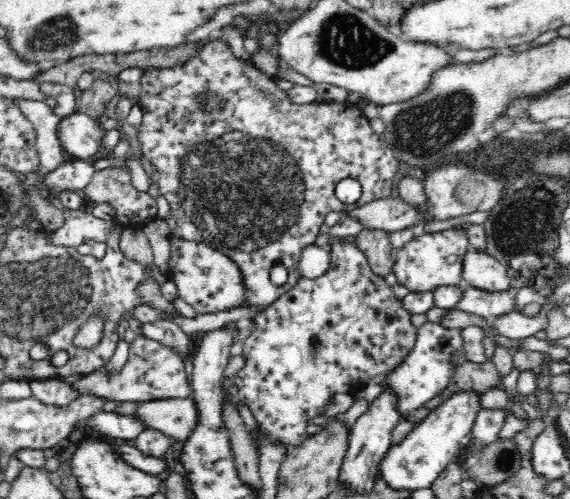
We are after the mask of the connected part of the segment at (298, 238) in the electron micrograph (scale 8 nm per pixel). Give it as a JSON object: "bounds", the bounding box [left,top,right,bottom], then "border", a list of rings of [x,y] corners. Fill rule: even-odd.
{"bounds":[134,38,398,311],"border":[[[217,38],[213,42],[206,39],[197,56],[186,65],[173,66],[170,69],[146,68],[145,74],[141,77],[140,85],[142,90],[138,98],[138,103],[144,110],[144,117],[142,124],[134,128],[137,133],[137,139],[141,144],[141,151],[156,167],[157,174],[159,175],[159,193],[167,200],[170,216],[176,222],[172,235],[179,236],[181,240],[199,241],[212,247],[212,250],[219,250],[220,254],[225,254],[232,262],[235,262],[237,268],[239,268],[244,287],[241,306],[244,308],[254,308],[254,310],[259,311],[263,311],[274,303],[277,298],[280,298],[282,294],[290,290],[299,281],[299,278],[302,277],[299,271],[301,250],[316,242],[316,238],[320,234],[320,228],[325,224],[324,218],[326,214],[328,212],[356,210],[356,208],[360,208],[364,204],[370,204],[372,201],[390,197],[392,177],[398,170],[398,162],[396,161],[392,145],[386,141],[384,135],[375,133],[375,130],[370,126],[370,118],[366,118],[365,112],[358,108],[356,104],[354,105],[348,100],[342,103],[295,104],[287,97],[284,90],[276,86],[274,81],[274,78],[256,69],[253,64],[235,58],[229,44],[222,39]],[[206,96],[217,96],[217,100],[222,102],[222,106],[209,110],[204,102]],[[347,179],[358,181],[360,187],[362,187],[361,197],[356,202],[350,204],[340,202],[334,194],[336,184]],[[274,266],[284,266],[286,268],[288,279],[285,284],[274,285],[274,282],[270,280],[270,272],[272,272]]]}

